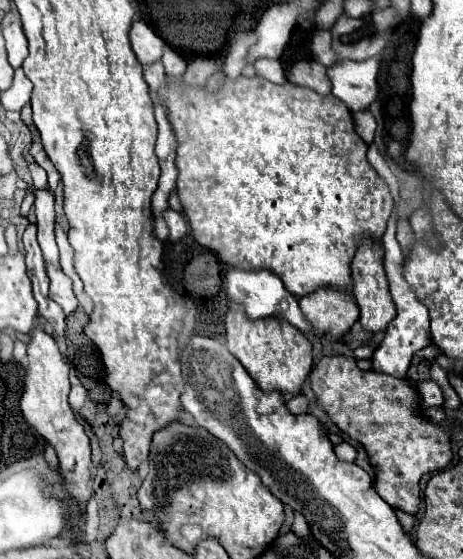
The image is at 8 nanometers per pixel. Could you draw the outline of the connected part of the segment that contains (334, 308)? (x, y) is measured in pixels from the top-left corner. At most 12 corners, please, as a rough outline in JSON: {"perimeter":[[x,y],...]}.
{"perimeter":[[320,288],[300,298],[304,318],[326,340],[360,316],[354,296]]}

